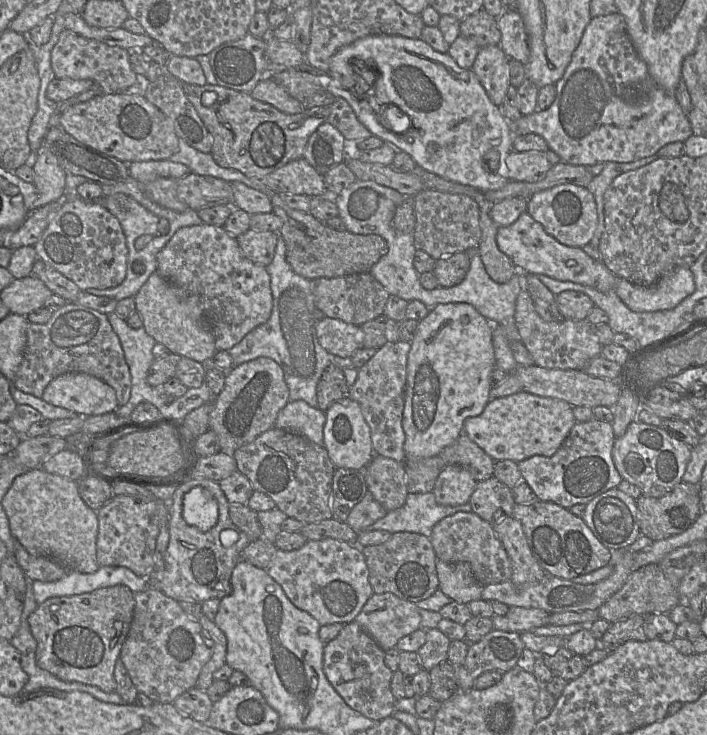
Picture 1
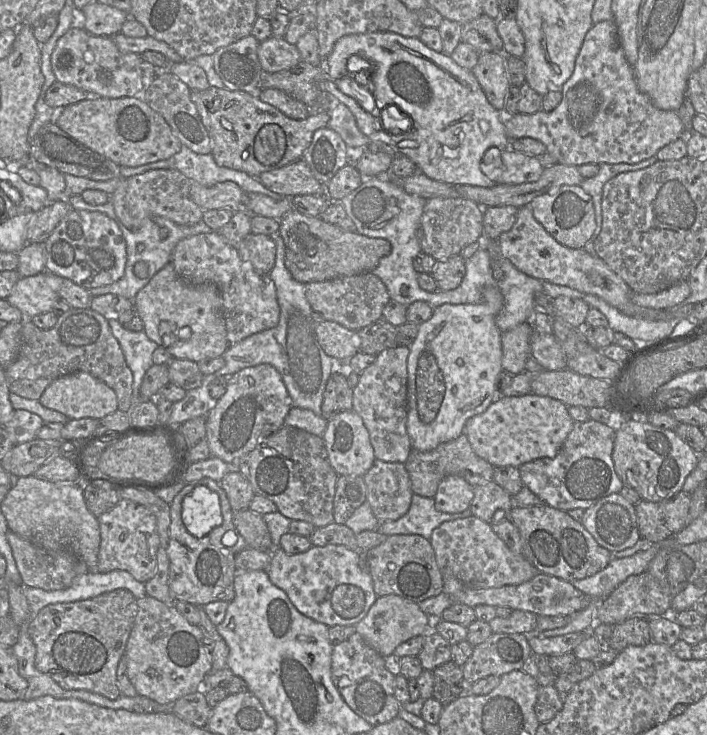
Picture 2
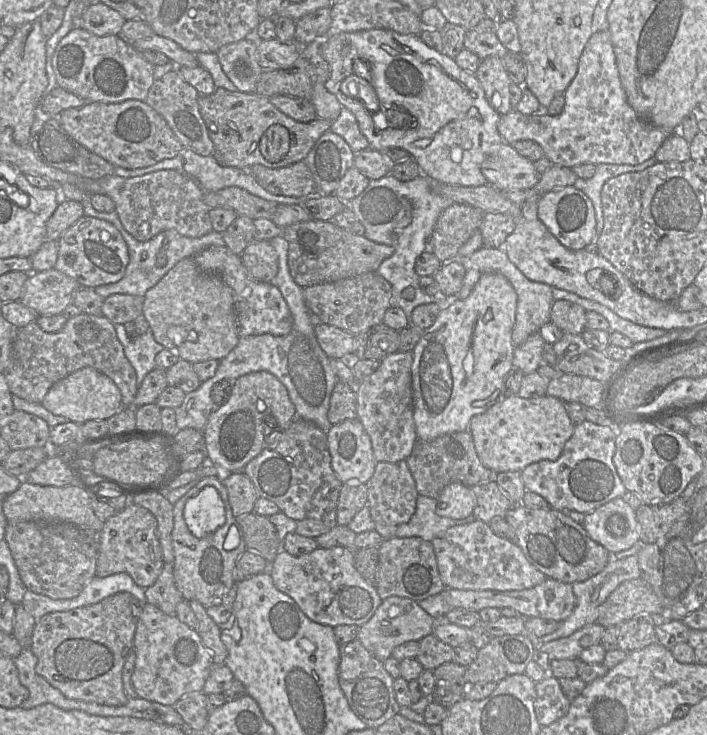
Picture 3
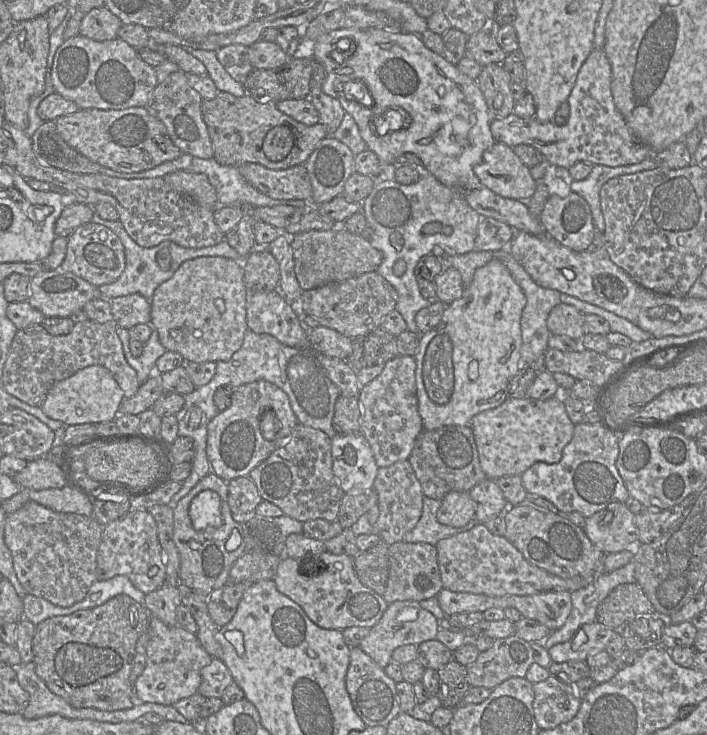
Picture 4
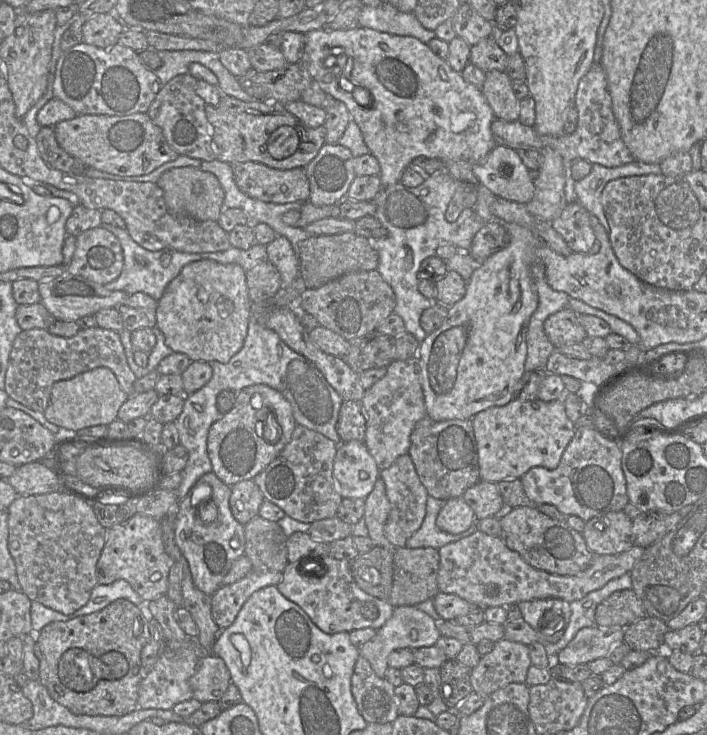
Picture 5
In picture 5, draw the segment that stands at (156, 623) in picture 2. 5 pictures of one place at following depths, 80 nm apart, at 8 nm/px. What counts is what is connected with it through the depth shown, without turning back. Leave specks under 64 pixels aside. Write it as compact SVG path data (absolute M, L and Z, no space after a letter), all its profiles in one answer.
M186 636L182 641L166 641L163 652L139 685L138 708L172 709L177 703L193 698L189 679L195 673L203 654L212 653L201 648L197 637Z

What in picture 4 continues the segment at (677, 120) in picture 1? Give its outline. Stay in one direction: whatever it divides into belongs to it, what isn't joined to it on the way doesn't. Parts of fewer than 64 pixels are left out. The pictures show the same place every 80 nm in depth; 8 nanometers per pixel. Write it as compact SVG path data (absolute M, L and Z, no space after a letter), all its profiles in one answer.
M593 49L579 69L574 87L567 99L570 114L564 125L554 122L540 122L535 117L521 118L511 113L504 118L494 118L490 124L491 133L496 142L502 142L510 147L528 144L538 149L544 160L551 166L560 166L569 169L578 162L591 165L605 165L617 167L637 164L653 156L652 150L640 142L630 131L622 114L616 108L611 91L612 70L611 64L603 49Z

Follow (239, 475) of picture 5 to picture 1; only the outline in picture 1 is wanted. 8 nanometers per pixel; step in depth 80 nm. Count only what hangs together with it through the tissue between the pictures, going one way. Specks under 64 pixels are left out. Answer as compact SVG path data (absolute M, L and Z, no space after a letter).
M259 357L232 368L223 390L213 401L209 417L209 429L217 435L220 451L233 455L235 450L273 428L279 411L289 401L283 370L273 359Z

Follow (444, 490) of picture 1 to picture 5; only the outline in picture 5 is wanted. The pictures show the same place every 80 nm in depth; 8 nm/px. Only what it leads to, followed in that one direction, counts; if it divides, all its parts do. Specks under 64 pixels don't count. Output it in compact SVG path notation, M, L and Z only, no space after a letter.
M457 497L446 501L438 514L436 524L444 532L459 534L466 531L475 520L472 508L462 497Z

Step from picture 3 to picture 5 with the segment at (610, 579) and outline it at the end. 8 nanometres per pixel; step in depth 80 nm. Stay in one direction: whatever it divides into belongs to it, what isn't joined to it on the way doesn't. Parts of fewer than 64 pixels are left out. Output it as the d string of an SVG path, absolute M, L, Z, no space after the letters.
M626 573L610 580L602 588L594 590L583 598L571 602L571 617L563 636L557 643L545 646L546 653L550 659L550 666L559 663L557 661L558 653L573 640L580 629L596 625L595 612L600 602L615 591L632 588L631 574Z

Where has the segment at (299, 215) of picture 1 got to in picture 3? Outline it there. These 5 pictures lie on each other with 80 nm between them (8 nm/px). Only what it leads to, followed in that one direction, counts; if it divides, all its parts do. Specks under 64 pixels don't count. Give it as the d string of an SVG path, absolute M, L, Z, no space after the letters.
M311 219L297 222L282 228L282 235L288 242L291 276L302 288L374 272L383 260L394 253L392 246L374 242L365 235L354 234L333 221Z

